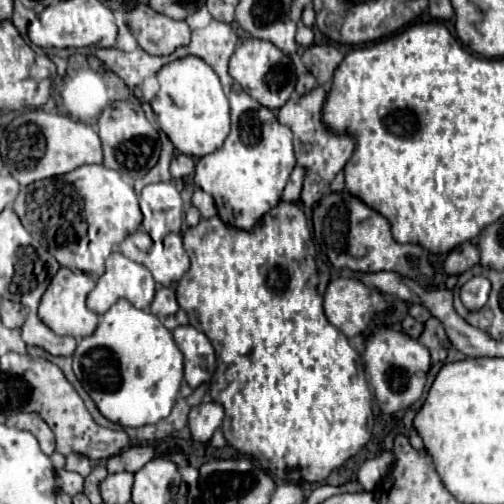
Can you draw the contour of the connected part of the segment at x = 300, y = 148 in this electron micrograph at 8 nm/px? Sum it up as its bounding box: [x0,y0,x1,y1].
[278,87,354,207]

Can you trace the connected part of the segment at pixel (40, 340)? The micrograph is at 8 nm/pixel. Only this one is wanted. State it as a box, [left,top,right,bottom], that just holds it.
[22,311,76,355]

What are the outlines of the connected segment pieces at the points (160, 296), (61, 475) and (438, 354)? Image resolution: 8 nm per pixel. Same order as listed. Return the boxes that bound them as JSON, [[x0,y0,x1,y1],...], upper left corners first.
[[142,287,178,325],[56,469,84,495],[420,317,450,361]]

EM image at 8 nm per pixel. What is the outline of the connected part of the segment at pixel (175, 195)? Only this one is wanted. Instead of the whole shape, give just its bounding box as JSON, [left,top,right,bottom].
[140,181,182,246]

